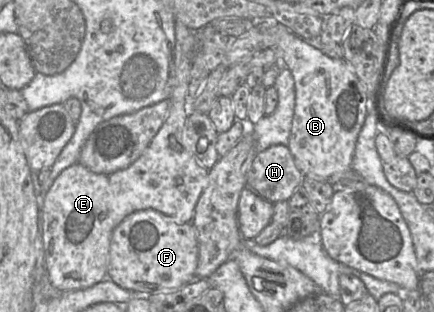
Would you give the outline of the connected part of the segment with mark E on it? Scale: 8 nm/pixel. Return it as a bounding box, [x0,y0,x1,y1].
[42,21,209,291]

